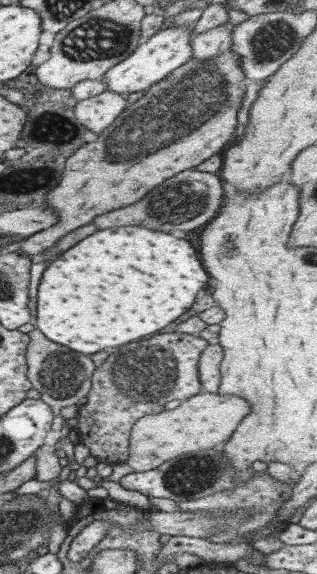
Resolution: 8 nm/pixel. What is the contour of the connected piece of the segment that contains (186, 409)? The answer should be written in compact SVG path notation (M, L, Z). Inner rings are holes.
M200 391L181 401L174 410L162 410L136 420L129 431L129 453L124 462L134 472L144 472L174 459L175 456L212 448L228 440L248 412L247 402L239 396Z

